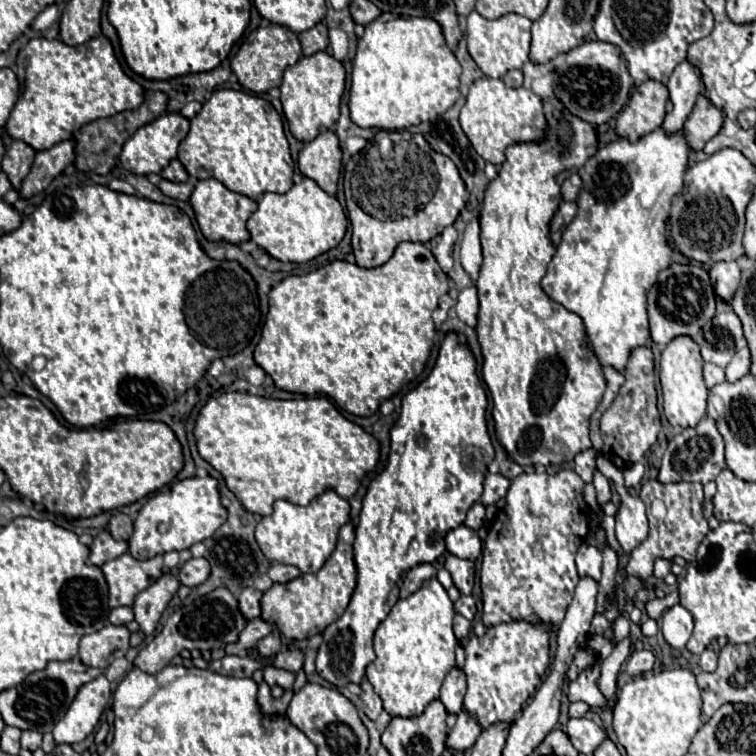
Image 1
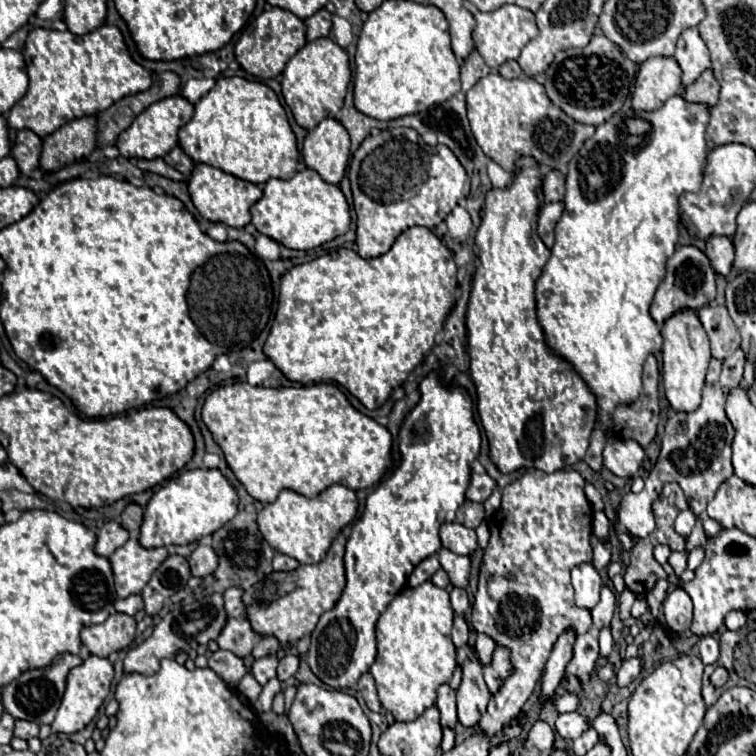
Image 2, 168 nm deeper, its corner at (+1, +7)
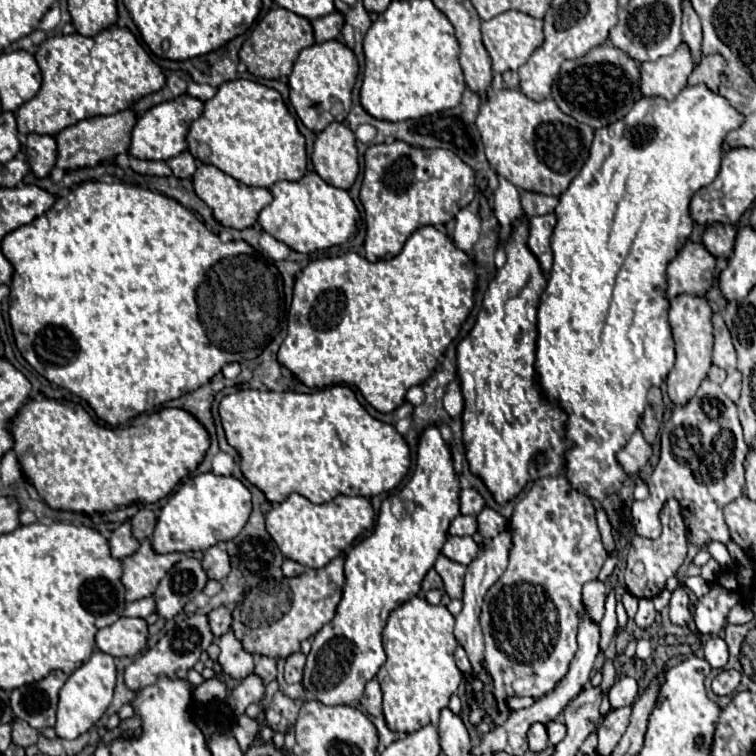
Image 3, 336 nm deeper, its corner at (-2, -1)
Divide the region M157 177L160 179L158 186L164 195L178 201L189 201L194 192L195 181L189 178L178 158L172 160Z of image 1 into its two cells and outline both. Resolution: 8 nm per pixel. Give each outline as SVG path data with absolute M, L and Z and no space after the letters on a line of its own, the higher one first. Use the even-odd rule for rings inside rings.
M178 158L172 160L157 177L160 180L172 181L172 183L181 183L190 179L188 172Z
M189 179L188 181L181 183L172 183L168 180L158 181L160 191L167 197L176 199L178 201L189 201L190 196L194 192L195 181Z

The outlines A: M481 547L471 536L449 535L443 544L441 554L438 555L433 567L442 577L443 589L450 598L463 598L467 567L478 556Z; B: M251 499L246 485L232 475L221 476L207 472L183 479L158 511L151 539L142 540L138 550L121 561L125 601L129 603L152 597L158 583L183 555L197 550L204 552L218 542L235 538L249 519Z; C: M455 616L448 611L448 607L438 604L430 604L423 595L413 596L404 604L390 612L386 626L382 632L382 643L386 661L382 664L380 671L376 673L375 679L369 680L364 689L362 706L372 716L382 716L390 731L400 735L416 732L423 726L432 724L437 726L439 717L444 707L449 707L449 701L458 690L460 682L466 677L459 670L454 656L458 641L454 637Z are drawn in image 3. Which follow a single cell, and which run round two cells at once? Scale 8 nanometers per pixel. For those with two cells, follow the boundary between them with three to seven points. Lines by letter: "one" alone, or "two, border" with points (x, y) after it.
A: two, border (441, 554), (443, 553), (467, 566)
B: two, border (150, 540), (151, 547), (158, 553), (177, 551), (183, 554)
C: two, border (376, 679), (382, 695), (381, 708), (383, 710)

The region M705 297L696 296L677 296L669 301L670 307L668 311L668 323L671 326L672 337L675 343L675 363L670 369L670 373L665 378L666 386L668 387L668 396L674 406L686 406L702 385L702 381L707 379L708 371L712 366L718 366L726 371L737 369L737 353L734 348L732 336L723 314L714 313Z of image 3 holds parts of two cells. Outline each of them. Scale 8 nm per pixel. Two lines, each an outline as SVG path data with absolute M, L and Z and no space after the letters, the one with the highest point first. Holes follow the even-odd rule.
M683 295L669 301L668 323L671 326L675 343L675 363L674 367L670 369L667 378L665 378L665 383L668 387L668 396L670 396L674 406L686 406L694 398L698 388L702 385L702 381L707 379L708 371L713 366L713 325L711 321L713 311L706 300L705 297Z
M714 313L711 321L713 325L713 366L726 371L737 369L737 353L723 314Z

